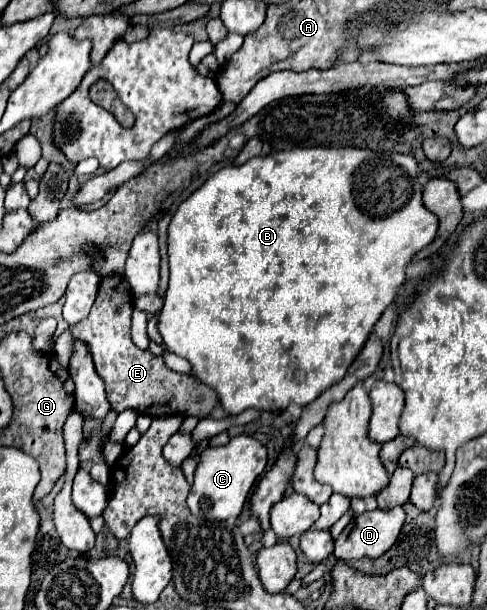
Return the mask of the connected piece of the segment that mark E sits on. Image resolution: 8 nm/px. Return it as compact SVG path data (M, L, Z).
M103 277L99 285L99 297L95 305L79 325L71 327L75 339L89 345L95 369L105 381L107 399L111 409L117 413L125 409L135 409L139 415L163 417L163 415L195 415L199 419L207 417L209 411L219 403L217 393L207 385L201 385L199 379L171 371L161 357L155 357L151 351L141 351L131 343L131 289L127 289L127 279Z

